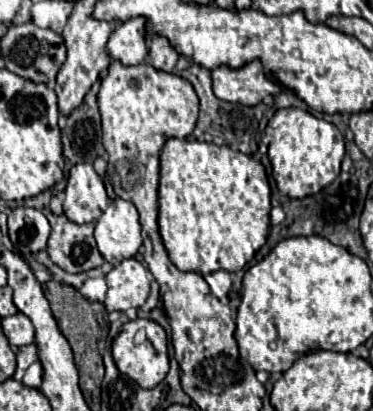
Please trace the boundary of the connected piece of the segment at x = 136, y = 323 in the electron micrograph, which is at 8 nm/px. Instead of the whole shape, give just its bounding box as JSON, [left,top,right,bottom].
[112,318,168,388]

